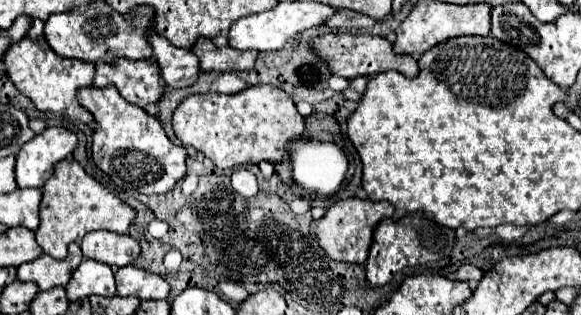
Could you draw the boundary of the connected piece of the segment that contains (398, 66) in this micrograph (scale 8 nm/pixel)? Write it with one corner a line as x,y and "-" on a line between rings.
329,33
329,35
319,35
311,41
311,51
315,51
323,61
327,63
331,75
339,75
345,79
355,79
355,77
375,77
383,71
395,69
403,73
405,77
415,77
419,73
417,59
413,55
397,55
393,53
393,45
375,35
351,35
351,33

